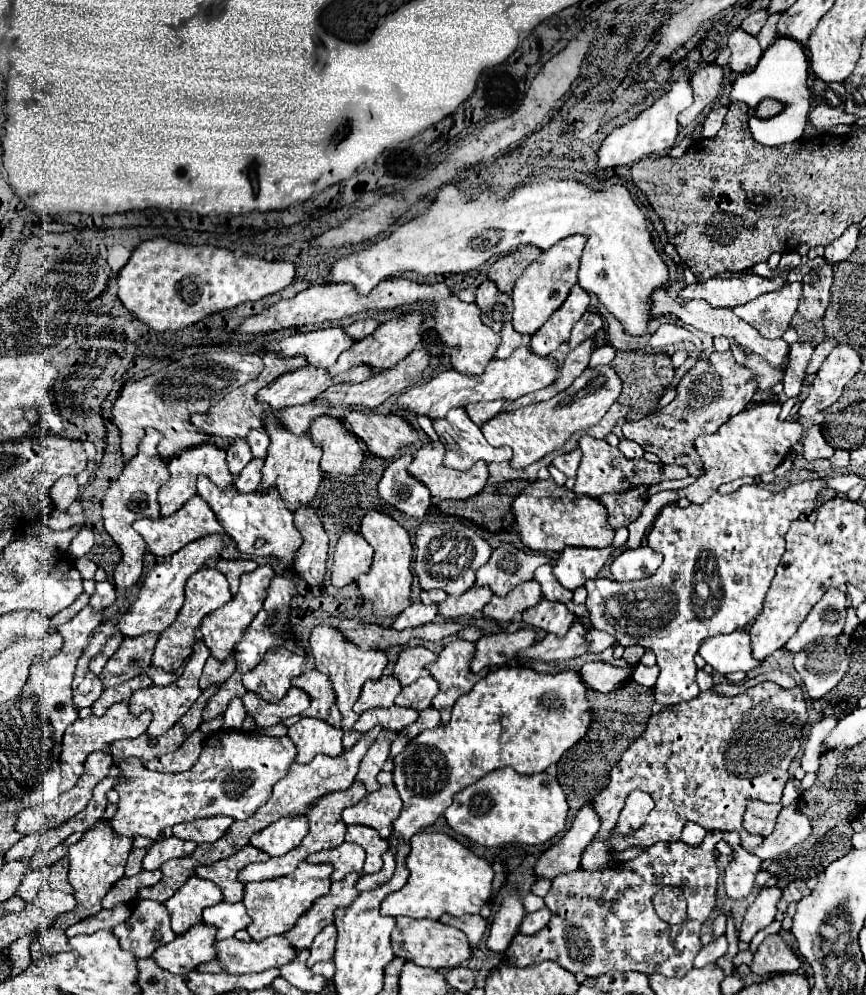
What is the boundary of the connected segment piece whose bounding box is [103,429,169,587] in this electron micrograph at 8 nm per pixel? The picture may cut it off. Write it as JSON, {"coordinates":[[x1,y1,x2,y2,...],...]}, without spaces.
{"coordinates":[[147,429,143,441,139,443,139,451,133,459,125,463,125,469,121,471,119,479,107,489,103,499,103,525,107,533,113,537,113,541,121,547,123,559,115,569,115,585,117,587,131,587,139,581,141,569,143,569,143,553,145,553,145,541,143,537,133,529,133,521,141,517,157,517,159,515,159,501,157,501,157,489,169,479,167,461,159,455,157,443,161,441,161,433,157,429]]}

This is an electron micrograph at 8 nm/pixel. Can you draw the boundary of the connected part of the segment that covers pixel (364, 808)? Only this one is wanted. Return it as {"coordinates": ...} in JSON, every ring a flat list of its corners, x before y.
{"coordinates":[[381,771,377,775,377,781,381,787,375,793,365,795,365,799,361,799,359,805,343,809,341,817,347,825,351,825,351,823,367,825,367,827,377,829,381,839,389,839,391,825,399,817,403,805,401,805,399,793,395,789,391,771]]}

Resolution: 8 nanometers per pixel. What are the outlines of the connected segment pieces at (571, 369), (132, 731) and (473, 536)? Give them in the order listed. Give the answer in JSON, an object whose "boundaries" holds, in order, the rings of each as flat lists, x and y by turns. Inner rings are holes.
{"boundaries":[[[585,339,577,349,573,349,567,359,563,361,561,365,561,371,559,371,559,377,555,383,551,383,549,387,541,389,541,391,535,391,535,393,529,393,513,403,505,403,505,409,503,411,509,411,509,409,517,409,517,407,523,407,523,405,531,405,531,403,537,403,537,401,547,401,551,397,555,397,557,393,561,393,563,389,567,389,587,367,589,367,589,359,593,355,593,351,597,349,595,345,595,339]],[[123,701,123,703,115,703,113,707,109,707,105,711,105,715,97,717,97,715,89,715,87,719,77,719,75,723,71,723,67,729,65,729,65,737,63,737,63,751,61,751,61,791,69,791,77,779,81,777,83,773,83,763,85,763,85,757,91,753,91,751,97,751,97,749,103,749,105,745,117,741,117,739,133,739,141,733,147,731,151,723,151,713,149,711,143,711,141,715,131,715,129,711,129,703]],[[461,519,421,523,415,535,417,555,415,573,421,589,443,589,449,595,461,595,475,585,475,571,489,559,491,547]]]}

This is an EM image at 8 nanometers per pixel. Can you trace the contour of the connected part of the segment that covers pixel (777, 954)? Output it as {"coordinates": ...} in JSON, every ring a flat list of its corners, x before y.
{"coordinates":[[775,933,759,945,759,951,755,953,753,963,749,967,755,975,795,973,801,967,801,959,795,949,789,947,779,933]]}

